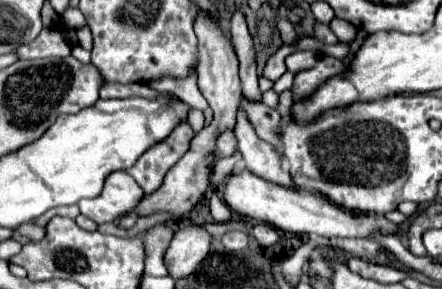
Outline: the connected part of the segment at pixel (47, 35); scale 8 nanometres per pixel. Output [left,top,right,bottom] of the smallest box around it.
[17,26,71,60]

